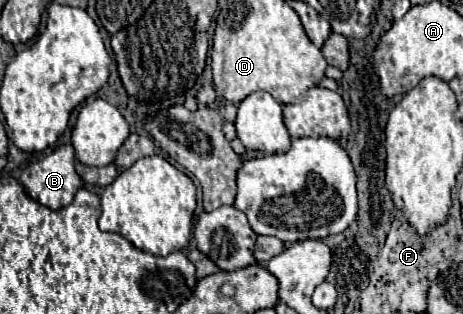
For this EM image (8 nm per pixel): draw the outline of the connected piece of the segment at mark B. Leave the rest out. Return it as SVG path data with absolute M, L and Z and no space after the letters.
M61 145L53 153L49 153L45 159L27 165L23 169L23 173L21 173L21 183L23 183L25 191L29 193L29 197L37 199L41 205L45 205L49 209L67 207L73 201L77 189L83 187L83 179L75 171L75 151L73 151L73 145Z

